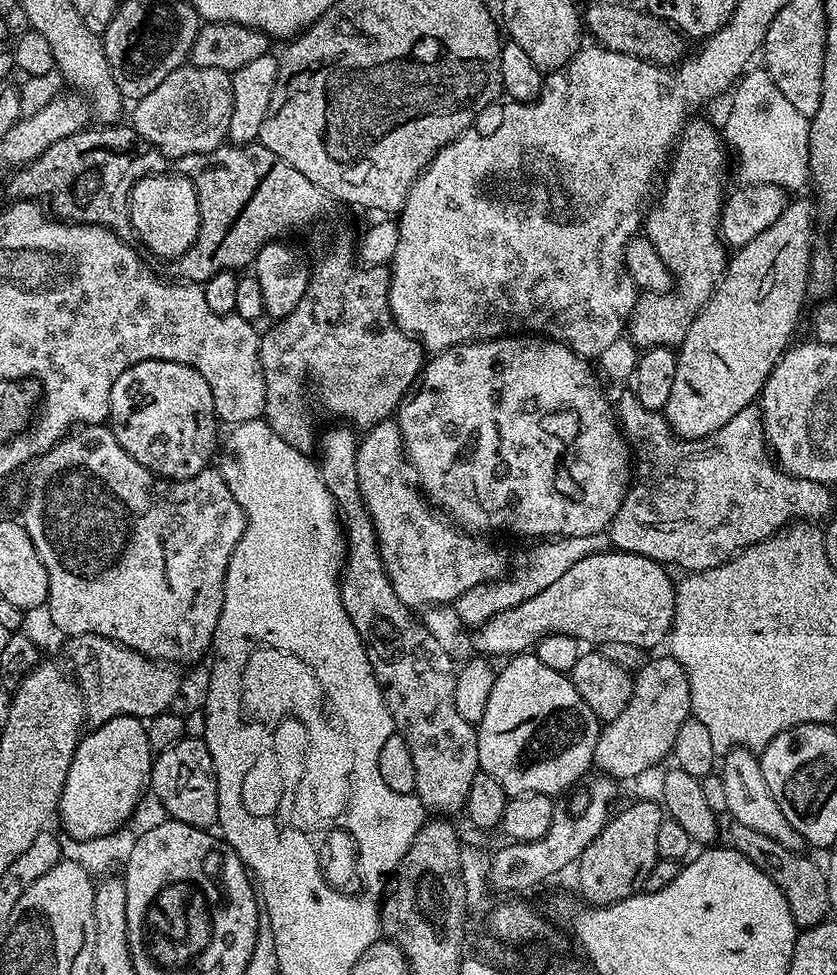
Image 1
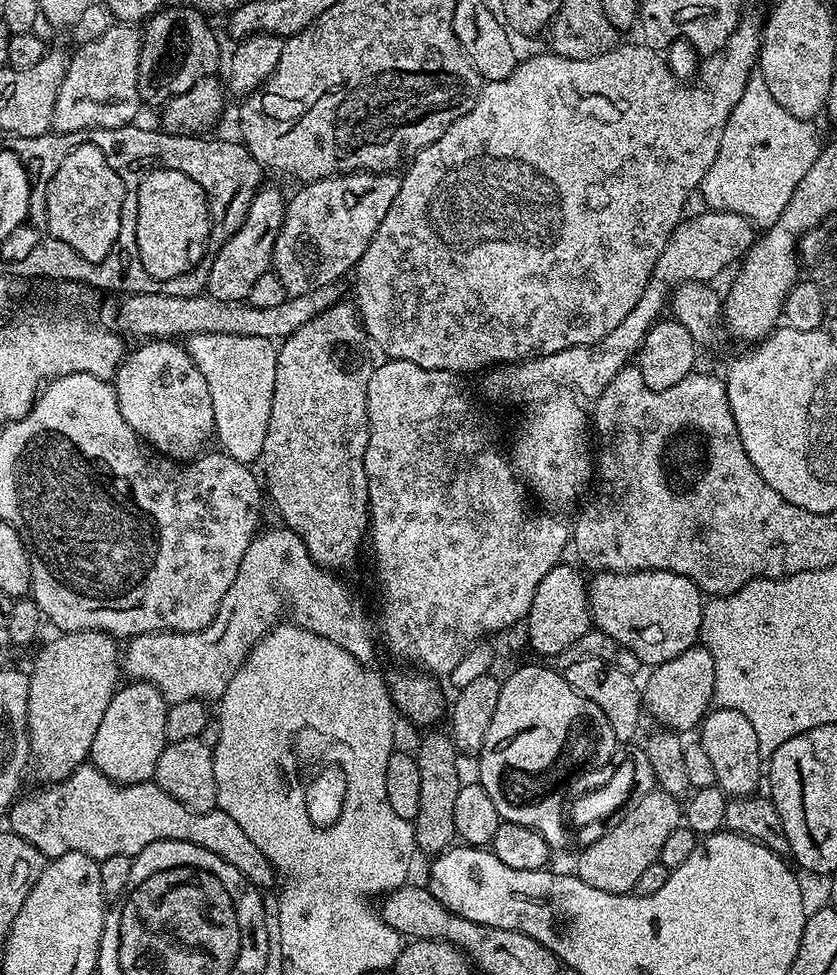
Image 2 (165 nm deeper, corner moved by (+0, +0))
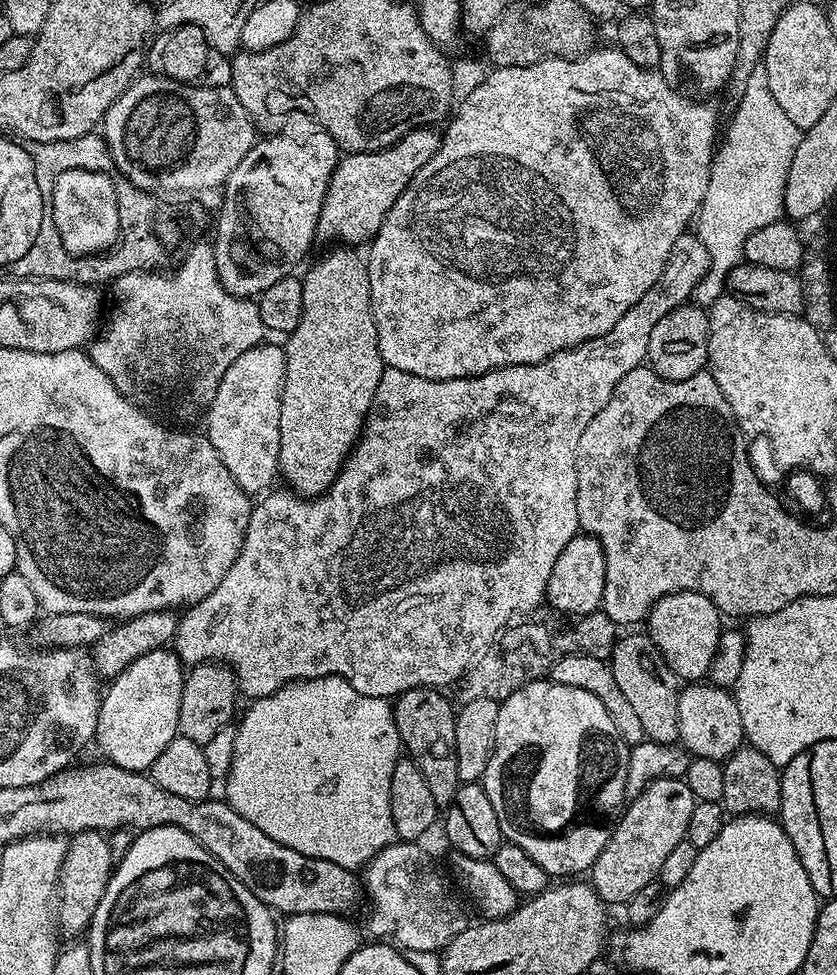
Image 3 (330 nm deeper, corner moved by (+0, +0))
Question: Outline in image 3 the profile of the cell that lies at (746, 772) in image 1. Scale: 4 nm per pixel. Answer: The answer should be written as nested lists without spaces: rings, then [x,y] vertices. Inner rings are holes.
[[[688,682],[680,689],[678,698],[679,743],[693,757],[725,761],[745,743],[742,714],[735,695],[727,688],[717,688],[711,682]]]

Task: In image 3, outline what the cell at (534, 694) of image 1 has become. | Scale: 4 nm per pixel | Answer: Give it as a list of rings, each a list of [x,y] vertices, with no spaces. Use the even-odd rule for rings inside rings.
[[[550,678],[531,680],[526,686],[514,690],[510,698],[500,701],[498,726],[494,730],[494,750],[490,754],[490,762],[486,766],[482,781],[486,794],[494,805],[494,814],[498,814],[501,837],[509,844],[522,846],[522,850],[526,850],[526,854],[530,854],[530,858],[534,858],[534,862],[538,862],[538,866],[546,870],[549,878],[576,878],[579,877],[576,876],[579,872],[587,873],[598,858],[598,854],[602,854],[606,842],[610,842],[612,831],[616,828],[616,819],[625,807],[626,797],[630,792],[628,787],[629,751],[629,744],[624,741],[622,734],[618,734],[618,726],[614,726],[610,714],[606,714],[606,706],[602,706],[602,702],[598,702],[598,698],[590,694],[590,690],[578,690],[578,686],[562,686]]]

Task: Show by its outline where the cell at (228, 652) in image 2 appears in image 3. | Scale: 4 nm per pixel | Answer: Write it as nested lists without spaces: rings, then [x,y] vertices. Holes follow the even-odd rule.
[[[695,234],[680,236],[678,242],[674,242],[674,246],[670,250],[670,258],[666,258],[666,266],[662,270],[660,280],[650,290],[646,290],[646,294],[642,294],[642,298],[638,298],[638,302],[634,302],[634,306],[630,306],[630,310],[626,310],[626,314],[622,314],[622,318],[618,318],[618,323],[614,326],[614,330],[610,330],[593,340],[587,340],[585,344],[580,344],[576,348],[567,348],[565,352],[554,354],[537,364],[515,364],[514,366],[506,366],[505,368],[495,368],[481,376],[454,378],[453,380],[418,378],[418,374],[406,374],[406,370],[385,367],[382,378],[378,382],[378,390],[374,390],[374,398],[372,399],[368,416],[364,419],[364,430],[360,433],[360,439],[357,440],[356,446],[352,450],[352,455],[340,467],[340,474],[336,477],[336,481],[325,492],[320,493],[319,496],[305,498],[291,490],[283,490],[284,492],[272,490],[263,498],[260,498],[265,498],[265,500],[257,499],[253,503],[250,522],[248,523],[248,529],[242,542],[242,550],[238,554],[238,558],[234,558],[234,566],[230,566],[230,570],[226,570],[226,578],[222,578],[222,582],[218,582],[215,590],[210,594],[206,594],[206,598],[202,598],[196,604],[191,605],[183,613],[185,616],[181,615],[177,619],[174,651],[180,657],[181,664],[195,666],[197,664],[215,662],[230,666],[232,672],[236,675],[236,683],[239,691],[243,695],[245,692],[248,698],[252,700],[260,700],[263,696],[274,694],[278,689],[285,688],[287,684],[292,684],[295,680],[313,680],[314,678],[322,678],[323,676],[341,676],[341,678],[350,682],[350,686],[354,686],[354,690],[358,690],[358,694],[383,696],[385,698],[398,697],[411,688],[443,689],[445,687],[444,684],[453,683],[452,685],[455,685],[463,677],[464,673],[467,672],[471,664],[476,661],[476,657],[481,656],[483,652],[488,651],[495,644],[496,637],[505,628],[509,627],[513,622],[519,621],[521,618],[531,617],[545,603],[548,583],[550,582],[550,570],[554,570],[554,562],[558,562],[558,554],[562,554],[562,550],[566,547],[566,542],[570,542],[570,538],[574,538],[580,532],[578,502],[576,501],[576,495],[578,494],[578,470],[576,469],[578,438],[582,438],[586,426],[590,423],[590,418],[594,418],[594,414],[598,414],[598,410],[602,410],[602,406],[606,406],[606,402],[610,402],[610,394],[614,394],[614,386],[618,386],[618,382],[622,382],[622,378],[626,378],[626,374],[630,374],[630,370],[641,367],[647,361],[650,333],[654,330],[654,326],[658,326],[659,320],[666,318],[666,314],[670,314],[670,310],[674,310],[678,306],[691,301],[694,286],[698,286],[698,282],[704,277],[709,266],[710,258],[706,254],[706,246],[702,246],[699,236]],[[336,568],[340,568],[340,584],[344,584],[344,600],[336,600]]]

